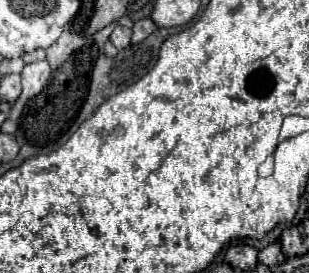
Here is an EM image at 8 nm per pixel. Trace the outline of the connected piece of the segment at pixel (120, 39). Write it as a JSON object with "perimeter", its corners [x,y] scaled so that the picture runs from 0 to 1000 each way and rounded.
{"perimeter":[[[375,95],[356,147],[375,176],[408,176],[421,161],[421,132],[427,132],[427,110],[421,103],[401,103],[401,95]]]}

